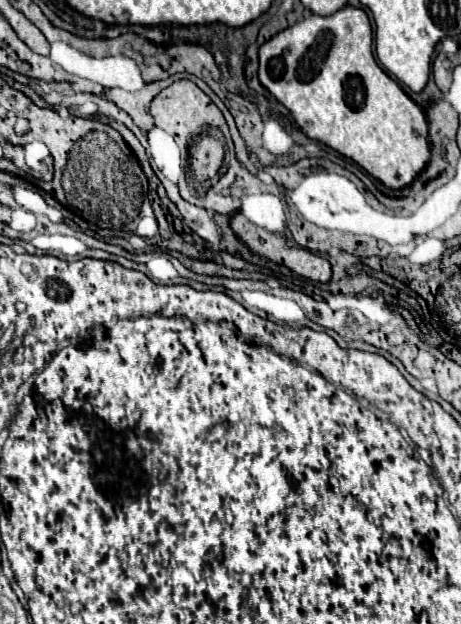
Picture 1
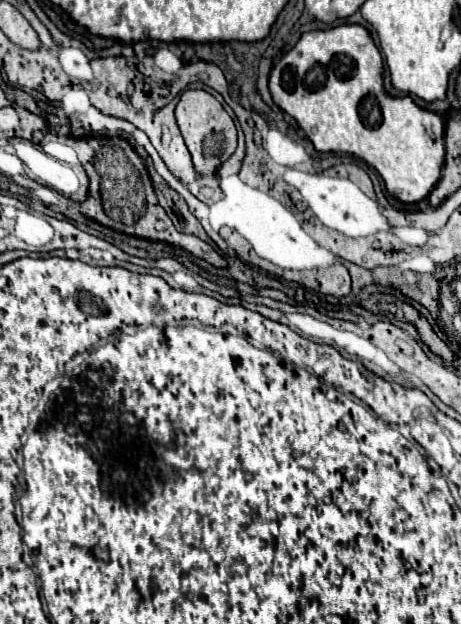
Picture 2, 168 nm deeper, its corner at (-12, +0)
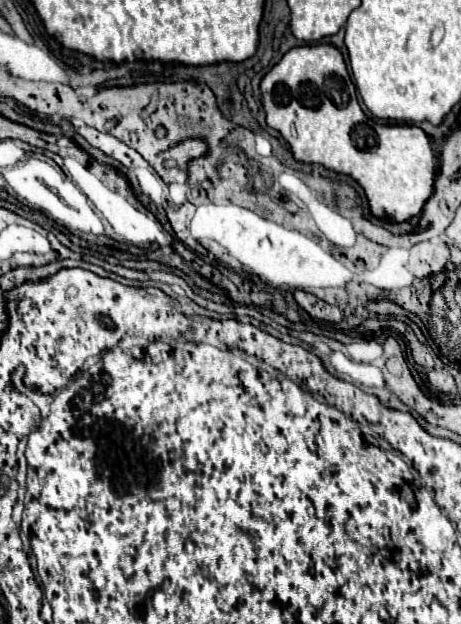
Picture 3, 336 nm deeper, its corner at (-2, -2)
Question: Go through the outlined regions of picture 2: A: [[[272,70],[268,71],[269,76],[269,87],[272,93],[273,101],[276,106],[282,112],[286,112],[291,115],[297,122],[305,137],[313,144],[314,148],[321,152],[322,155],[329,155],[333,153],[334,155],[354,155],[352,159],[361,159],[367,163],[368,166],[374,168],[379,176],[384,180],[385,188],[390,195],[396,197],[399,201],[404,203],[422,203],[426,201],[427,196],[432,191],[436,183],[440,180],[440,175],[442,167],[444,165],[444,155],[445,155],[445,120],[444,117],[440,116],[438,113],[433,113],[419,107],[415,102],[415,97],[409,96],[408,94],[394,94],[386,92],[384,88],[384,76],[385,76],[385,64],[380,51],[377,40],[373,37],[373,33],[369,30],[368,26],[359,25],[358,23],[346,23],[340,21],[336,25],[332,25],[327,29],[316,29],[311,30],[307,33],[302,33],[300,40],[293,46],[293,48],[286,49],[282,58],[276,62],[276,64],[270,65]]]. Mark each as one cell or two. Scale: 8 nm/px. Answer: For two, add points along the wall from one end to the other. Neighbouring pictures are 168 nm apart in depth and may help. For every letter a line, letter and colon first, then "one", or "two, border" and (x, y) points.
A: one

